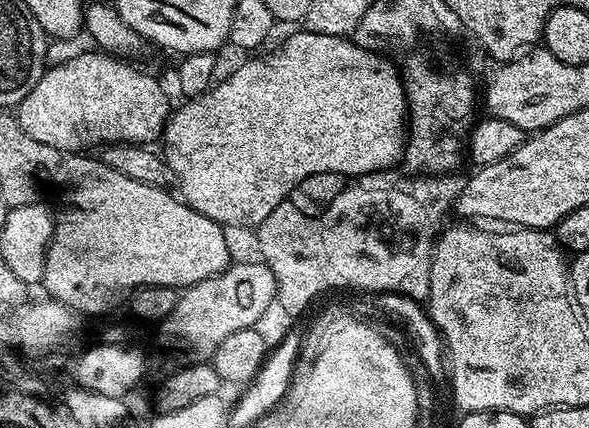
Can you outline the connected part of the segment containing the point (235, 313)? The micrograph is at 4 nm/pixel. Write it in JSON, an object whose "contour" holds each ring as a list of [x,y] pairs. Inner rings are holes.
{"contour":[[[264,262],[256,263],[230,263],[219,274],[193,284],[178,295],[175,310],[161,321],[159,331],[166,346],[181,356],[182,365],[206,363],[223,338],[235,334],[235,330],[254,327],[258,323],[256,320],[269,307],[274,307],[277,298],[275,274],[271,274]]]}

